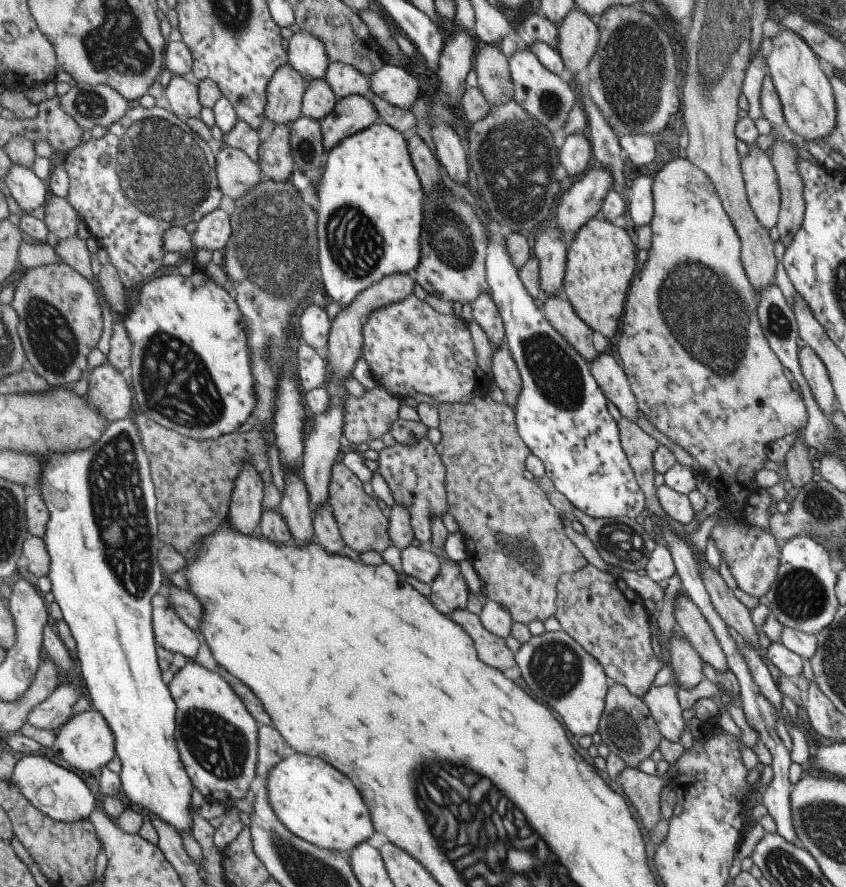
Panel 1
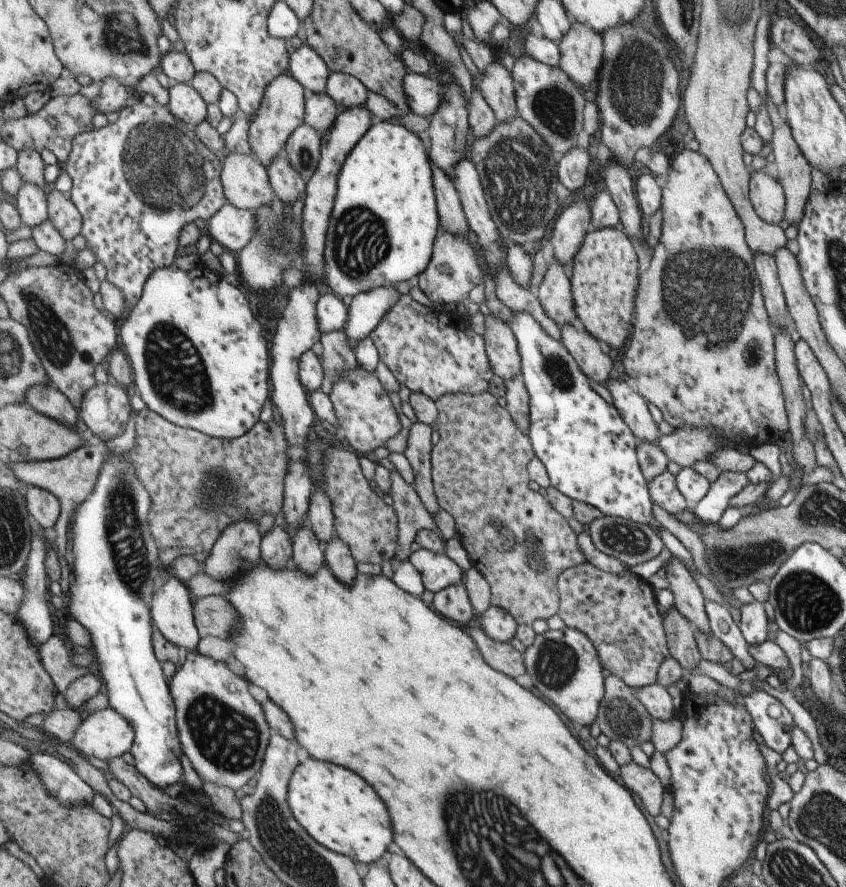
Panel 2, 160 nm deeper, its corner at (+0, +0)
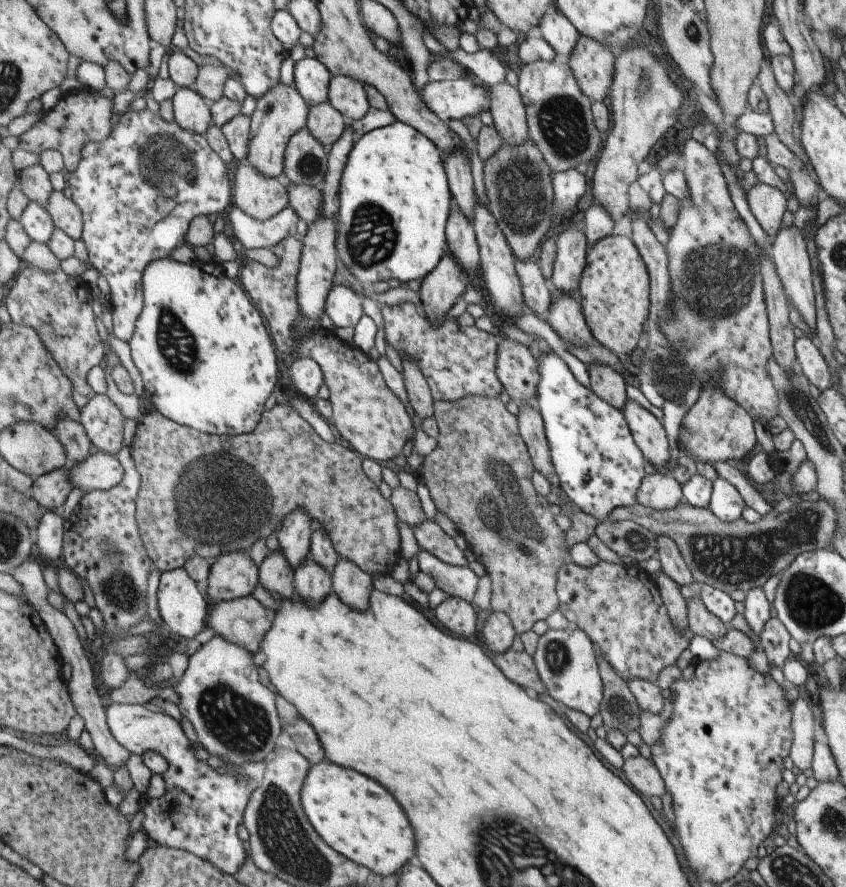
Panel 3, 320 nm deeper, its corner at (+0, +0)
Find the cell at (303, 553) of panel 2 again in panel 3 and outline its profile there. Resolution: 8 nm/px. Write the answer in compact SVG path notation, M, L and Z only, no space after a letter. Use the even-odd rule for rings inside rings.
M308 555L292 571L297 596L303 598L303 602L307 602L309 606L319 606L321 600L331 591L330 574Z

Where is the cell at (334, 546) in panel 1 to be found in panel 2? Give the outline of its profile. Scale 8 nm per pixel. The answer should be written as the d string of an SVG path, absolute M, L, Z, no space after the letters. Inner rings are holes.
M334 534L325 544L324 564L331 571L331 574L345 585L350 585L358 575L355 571L356 561L351 556L349 547Z

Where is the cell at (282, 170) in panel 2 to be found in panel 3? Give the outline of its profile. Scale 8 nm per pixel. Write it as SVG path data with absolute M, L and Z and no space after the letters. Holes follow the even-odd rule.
M292 183L285 190L288 206L298 219L305 225L313 224L317 220L317 214L321 214L321 191L316 191L313 186Z

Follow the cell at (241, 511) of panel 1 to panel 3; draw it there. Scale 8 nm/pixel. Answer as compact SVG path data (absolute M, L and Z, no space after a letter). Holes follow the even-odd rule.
M229 550L211 565L207 592L213 602L250 597L257 586L257 568L248 552Z

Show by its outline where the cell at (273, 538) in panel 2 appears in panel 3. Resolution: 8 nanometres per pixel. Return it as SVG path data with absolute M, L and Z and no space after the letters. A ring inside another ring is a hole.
M279 549L265 554L259 566L261 586L269 590L276 600L292 596L293 571Z

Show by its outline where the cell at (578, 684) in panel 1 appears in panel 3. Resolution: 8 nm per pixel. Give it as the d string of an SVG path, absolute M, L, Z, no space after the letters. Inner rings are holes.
M572 627L566 630L548 629L539 635L531 660L541 684L553 700L591 718L598 713L602 700L602 683L596 656L597 652L589 638L581 630Z

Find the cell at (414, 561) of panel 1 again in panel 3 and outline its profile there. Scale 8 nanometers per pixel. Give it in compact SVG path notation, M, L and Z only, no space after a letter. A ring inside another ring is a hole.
M422 549L418 550L416 557L419 571L431 576L437 588L445 592L448 597L457 596L471 603L475 596L478 577L468 567L444 564Z

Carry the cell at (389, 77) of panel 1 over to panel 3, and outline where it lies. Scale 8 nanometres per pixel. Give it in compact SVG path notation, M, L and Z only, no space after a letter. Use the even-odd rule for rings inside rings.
M462 76L450 80L430 81L421 90L421 100L441 121L449 119L461 121L461 118L478 116L481 110L488 110L489 104L486 87L473 84L473 80Z

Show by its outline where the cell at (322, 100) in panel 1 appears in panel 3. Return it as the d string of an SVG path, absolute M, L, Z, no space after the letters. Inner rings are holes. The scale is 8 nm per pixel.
M326 101L319 102L316 106L308 107L304 126L309 134L321 144L321 147L325 146L325 152L327 152L329 146L341 136L341 132L346 126L346 121Z

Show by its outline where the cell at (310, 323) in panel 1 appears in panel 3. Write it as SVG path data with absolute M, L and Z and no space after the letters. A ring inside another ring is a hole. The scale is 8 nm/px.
M333 286L324 301L324 312L333 327L355 327L363 315L362 299L351 286Z

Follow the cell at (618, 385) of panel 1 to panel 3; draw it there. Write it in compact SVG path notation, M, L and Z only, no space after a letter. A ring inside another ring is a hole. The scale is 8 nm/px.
M626 399L620 412L643 459L649 460L655 471L669 473L669 452L662 424L635 400Z

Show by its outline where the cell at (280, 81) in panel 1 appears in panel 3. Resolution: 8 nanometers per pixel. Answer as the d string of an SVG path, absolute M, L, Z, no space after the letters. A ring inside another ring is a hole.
M277 84L269 88L256 100L255 109L249 118L251 119L251 136L248 141L248 156L244 159L261 172L265 178L276 178L281 174L284 149L289 138L295 132L304 128L308 114L307 104L295 91L293 86L281 86Z

